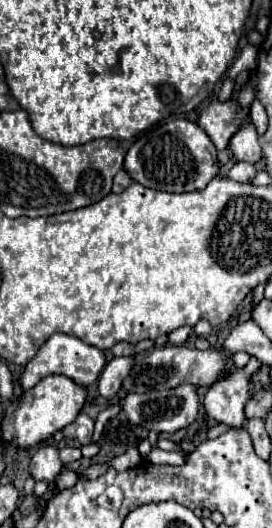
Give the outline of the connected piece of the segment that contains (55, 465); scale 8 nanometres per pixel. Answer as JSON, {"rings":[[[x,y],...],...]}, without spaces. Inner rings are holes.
{"rings":[[[40,445],[30,461],[30,475],[34,481],[54,481],[56,475],[62,471],[62,461],[58,457],[58,449],[50,445]]]}

